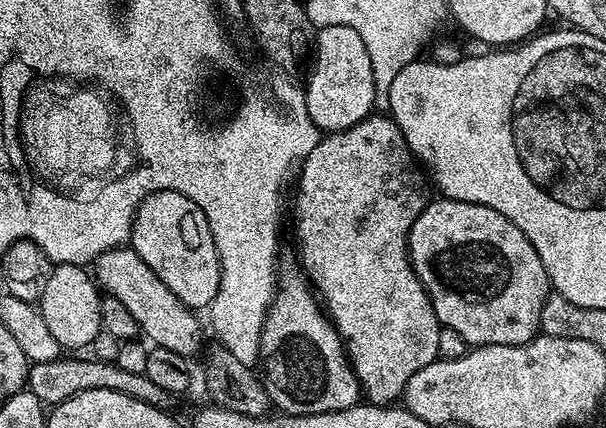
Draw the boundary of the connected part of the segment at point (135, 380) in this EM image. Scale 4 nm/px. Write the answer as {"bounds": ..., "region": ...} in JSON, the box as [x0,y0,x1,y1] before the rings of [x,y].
{"bounds":[26,357,182,412],"region":[[[61,357],[48,363],[31,364],[28,369],[26,387],[32,394],[38,396],[45,406],[55,407],[86,390],[114,390],[120,394],[130,395],[139,402],[146,402],[152,407],[164,412],[175,412],[176,407],[182,401],[179,394],[163,391],[156,383],[142,373],[122,371],[114,363],[97,361],[92,357],[86,359],[67,359]]]}

